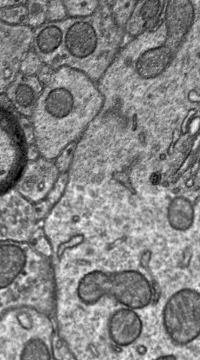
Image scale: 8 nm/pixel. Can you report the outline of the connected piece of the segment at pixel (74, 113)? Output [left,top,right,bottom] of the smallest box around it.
[31,66,104,161]

